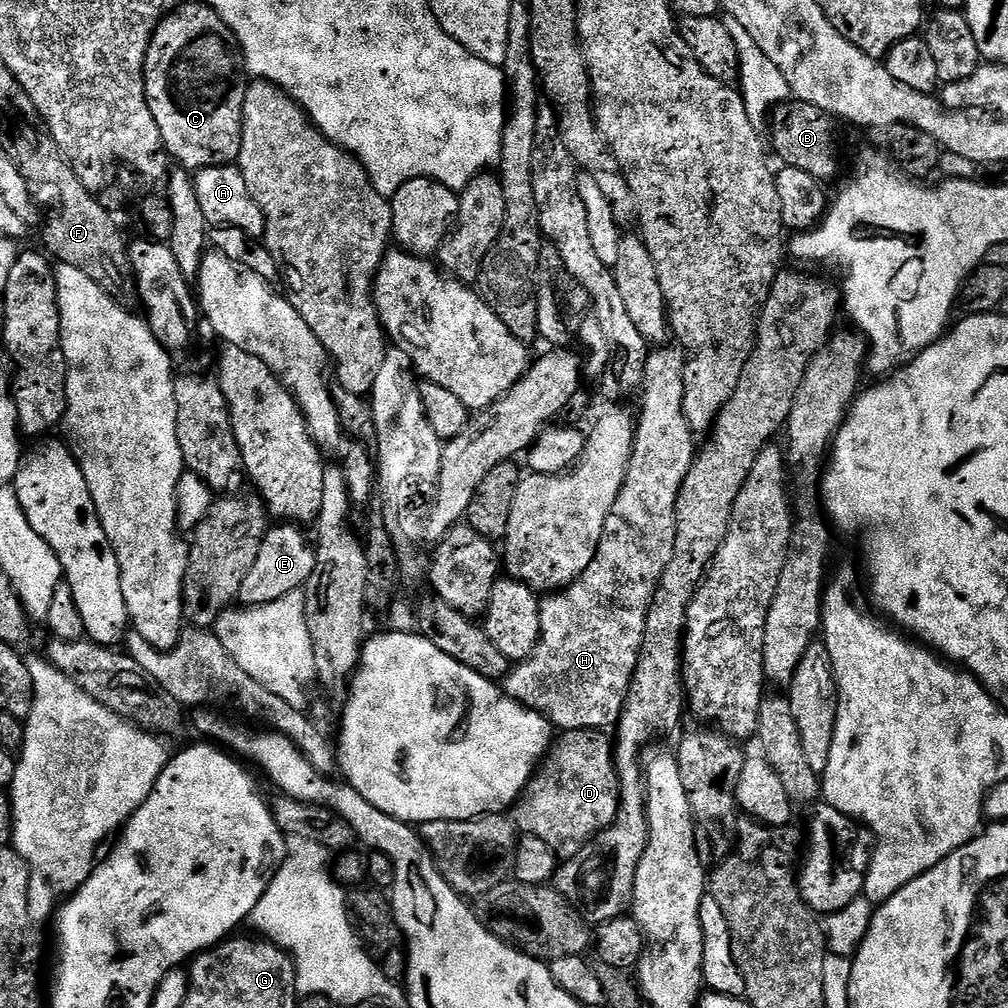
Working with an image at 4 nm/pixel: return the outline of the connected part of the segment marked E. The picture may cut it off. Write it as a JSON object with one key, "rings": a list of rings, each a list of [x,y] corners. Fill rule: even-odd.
{"rings":[[[280,522],[269,527],[258,550],[258,558],[254,558],[254,566],[250,566],[250,574],[242,578],[238,597],[241,605],[255,606],[272,603],[282,598],[284,594],[303,589],[307,585],[310,574],[314,574],[316,550],[313,541],[309,537],[308,540],[304,537],[304,532],[303,527],[291,522]]]}

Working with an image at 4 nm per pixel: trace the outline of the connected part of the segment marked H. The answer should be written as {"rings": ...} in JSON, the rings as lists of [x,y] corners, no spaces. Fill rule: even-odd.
{"rings":[[[664,346],[659,350],[649,351],[648,361],[646,362],[646,370],[644,371],[644,383],[640,396],[640,416],[635,421],[636,437],[632,443],[632,457],[630,458],[630,466],[628,473],[624,479],[622,490],[618,494],[618,498],[612,507],[610,518],[606,518],[606,526],[602,530],[602,538],[598,550],[594,554],[594,562],[590,562],[590,566],[586,566],[584,573],[579,576],[574,583],[569,584],[567,588],[557,591],[555,594],[548,594],[540,601],[540,641],[536,643],[536,649],[532,655],[526,660],[521,660],[509,671],[508,675],[502,681],[504,693],[510,698],[514,698],[518,703],[524,705],[525,708],[541,712],[544,717],[550,721],[557,729],[564,732],[573,732],[574,730],[582,730],[583,728],[595,728],[597,730],[608,730],[619,724],[620,715],[624,709],[626,702],[626,694],[628,687],[632,681],[636,667],[638,666],[638,658],[640,657],[640,647],[642,646],[642,638],[646,630],[646,618],[648,611],[652,605],[652,599],[656,593],[656,588],[660,584],[662,574],[666,570],[666,566],[670,562],[670,558],[674,554],[674,538],[676,537],[676,507],[678,506],[678,494],[682,490],[682,482],[686,478],[686,474],[690,470],[693,459],[698,451],[697,444],[692,442],[694,433],[691,426],[686,422],[684,417],[684,366],[686,357],[679,347]]]}

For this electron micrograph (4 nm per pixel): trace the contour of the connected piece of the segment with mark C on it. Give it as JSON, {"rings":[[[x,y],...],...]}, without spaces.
{"rings":[[[181,3],[180,7],[160,21],[146,50],[144,89],[150,114],[154,114],[154,122],[158,122],[158,130],[162,134],[164,151],[179,167],[199,170],[239,161],[244,103],[249,83],[250,77],[244,67],[244,53],[240,51],[240,43],[236,41],[230,26],[226,26],[226,22],[222,22],[222,18],[213,10],[211,3]]]}

